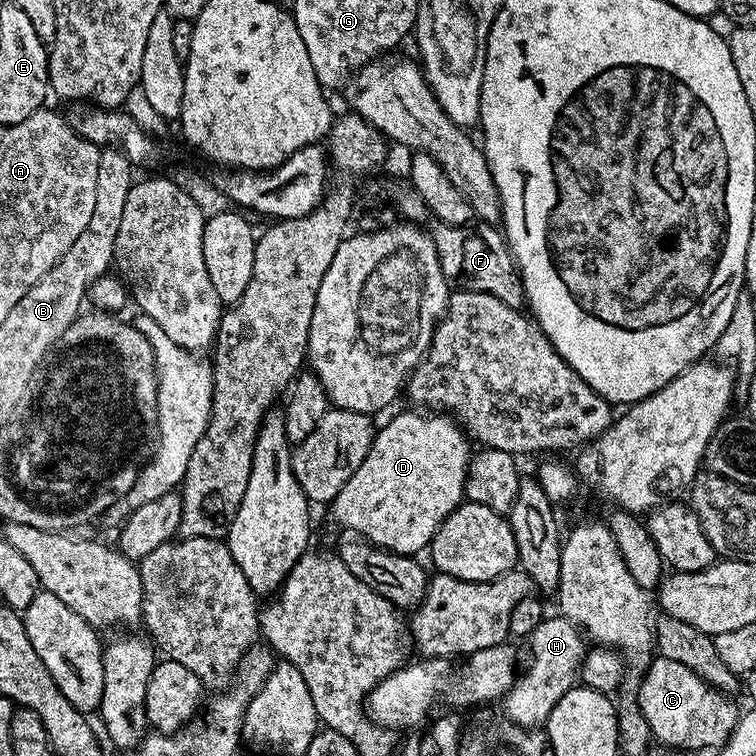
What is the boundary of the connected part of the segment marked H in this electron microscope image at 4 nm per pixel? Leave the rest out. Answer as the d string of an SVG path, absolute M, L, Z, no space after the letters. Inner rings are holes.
M549 615L534 630L530 637L532 643L532 661L528 669L519 673L512 689L502 697L503 715L521 726L544 726L548 723L550 710L558 706L560 699L568 691L577 687L580 663L584 661L586 637L576 625L565 616Z

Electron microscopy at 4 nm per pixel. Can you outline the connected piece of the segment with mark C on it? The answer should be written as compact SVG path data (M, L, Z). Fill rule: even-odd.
M657 655L653 659L639 684L640 713L646 718L653 737L672 748L719 749L730 739L742 715L729 693L698 678L690 666L682 666L682 662L670 662L670 658L665 656Z

